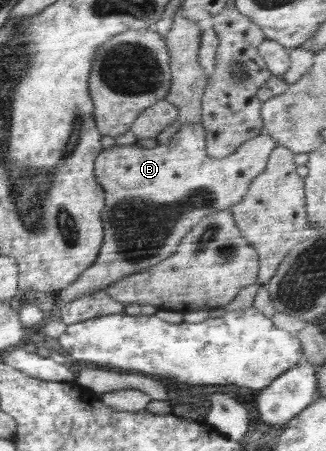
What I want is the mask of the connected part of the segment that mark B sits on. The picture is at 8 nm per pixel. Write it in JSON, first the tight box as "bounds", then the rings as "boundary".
{"bounds":[55,122,278,311],"boundary":[[[201,122],[198,123],[185,123],[181,129],[176,132],[176,135],[170,138],[168,143],[156,143],[154,147],[142,147],[136,144],[134,145],[114,145],[108,149],[104,149],[104,152],[100,153],[95,158],[95,175],[99,181],[99,185],[103,187],[104,194],[106,194],[106,201],[104,208],[102,208],[102,217],[105,219],[103,223],[103,248],[99,254],[98,262],[92,264],[92,266],[72,285],[68,286],[62,292],[57,293],[57,299],[55,300],[55,311],[68,305],[70,302],[76,301],[78,298],[84,297],[96,293],[97,291],[106,290],[109,285],[114,282],[118,282],[122,278],[131,277],[134,274],[144,271],[148,267],[158,265],[165,259],[171,257],[180,241],[187,232],[190,232],[196,226],[202,218],[208,215],[214,214],[224,209],[230,209],[232,206],[237,205],[238,202],[243,200],[246,196],[247,190],[250,188],[250,182],[256,178],[261,172],[264,172],[266,164],[268,164],[268,158],[270,158],[270,152],[273,148],[278,146],[278,141],[272,138],[268,133],[262,132],[258,137],[251,138],[245,144],[240,145],[240,148],[236,149],[235,153],[224,158],[212,158],[207,154],[207,133],[204,130]]]}

